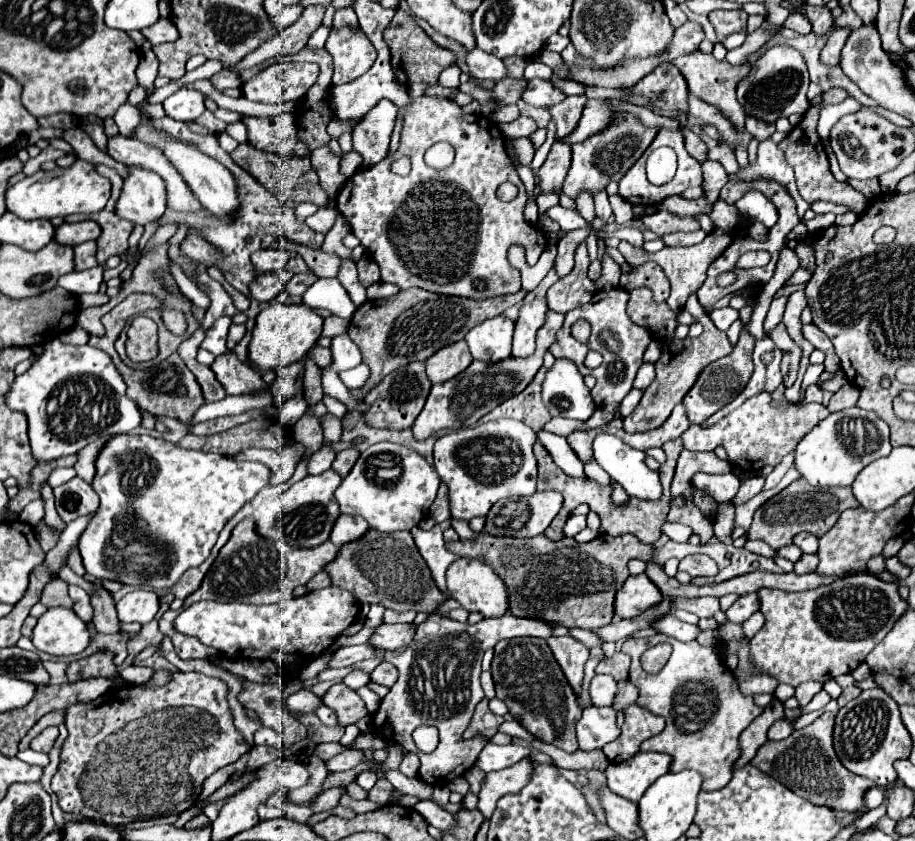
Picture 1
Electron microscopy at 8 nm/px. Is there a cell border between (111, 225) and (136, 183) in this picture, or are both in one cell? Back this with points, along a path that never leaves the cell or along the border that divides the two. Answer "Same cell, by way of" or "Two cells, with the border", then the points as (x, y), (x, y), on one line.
Two cells, with the border (124, 180), (123, 189), (116, 205), (116, 213), (122, 219), (130, 220), (136, 224)

